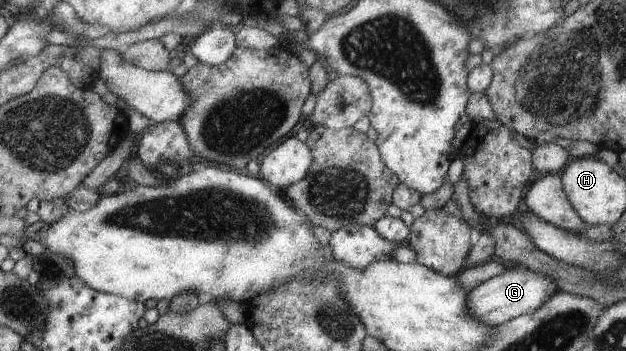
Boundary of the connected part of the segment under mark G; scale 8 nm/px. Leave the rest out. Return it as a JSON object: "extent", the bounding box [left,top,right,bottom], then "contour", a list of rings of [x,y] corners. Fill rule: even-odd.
{"extent":[468,264,556,327],"contour":[[[511,264],[507,265],[500,274],[471,288],[468,291],[470,292],[468,306],[476,319],[493,327],[539,308],[554,291],[556,291],[554,279],[549,279],[547,275],[536,274],[528,267],[522,268]]]}

